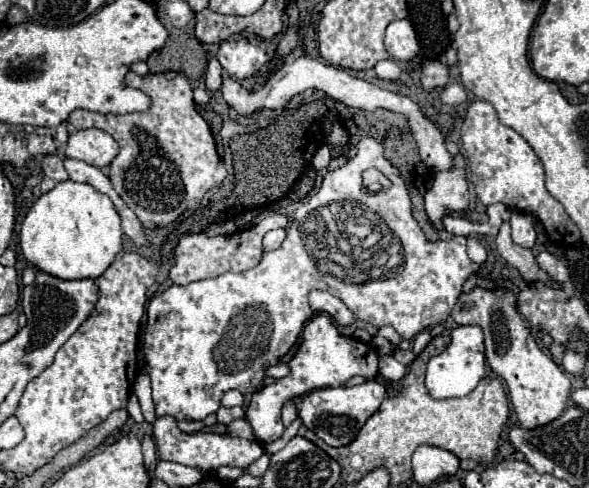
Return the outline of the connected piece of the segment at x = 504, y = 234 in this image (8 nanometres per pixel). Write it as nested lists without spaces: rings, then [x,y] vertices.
[[[503,223],[503,225],[501,225],[495,243],[497,243],[499,255],[501,255],[509,265],[513,265],[513,267],[519,271],[519,275],[521,275],[523,279],[527,279],[527,281],[539,279],[539,281],[547,281],[547,283],[555,285],[555,283],[545,275],[545,271],[541,271],[541,269],[537,267],[535,255],[533,255],[529,249],[519,247],[517,243],[513,243],[509,223]]]

